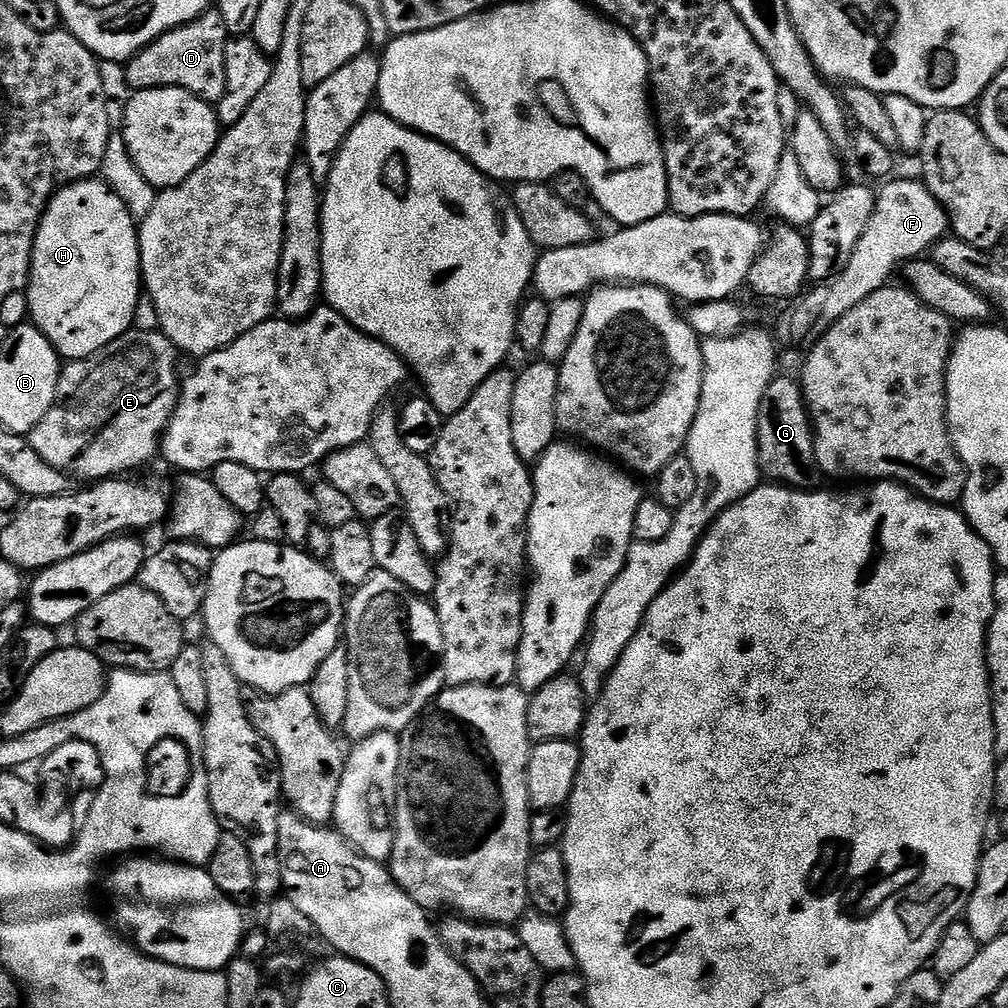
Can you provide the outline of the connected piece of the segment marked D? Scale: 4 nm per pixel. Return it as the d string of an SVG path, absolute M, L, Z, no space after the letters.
M215 10L203 12L196 20L171 28L127 61L128 85L132 90L185 88L187 92L203 96L209 102L220 100L222 94L226 94L224 51L229 39L222 14Z

